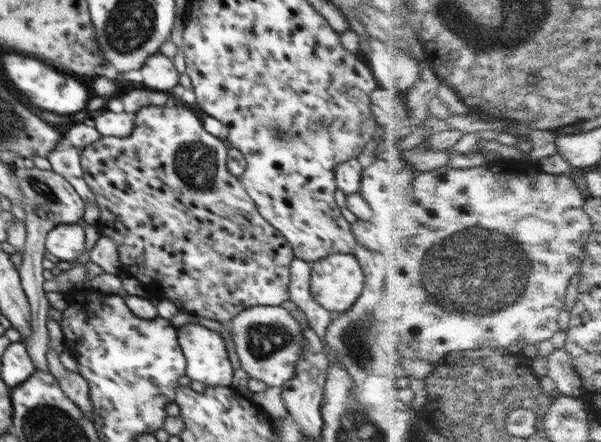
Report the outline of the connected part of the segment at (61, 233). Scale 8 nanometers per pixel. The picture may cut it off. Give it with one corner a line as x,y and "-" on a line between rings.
59,224
46,235
45,250
60,260
73,262
85,252
84,228
75,224

